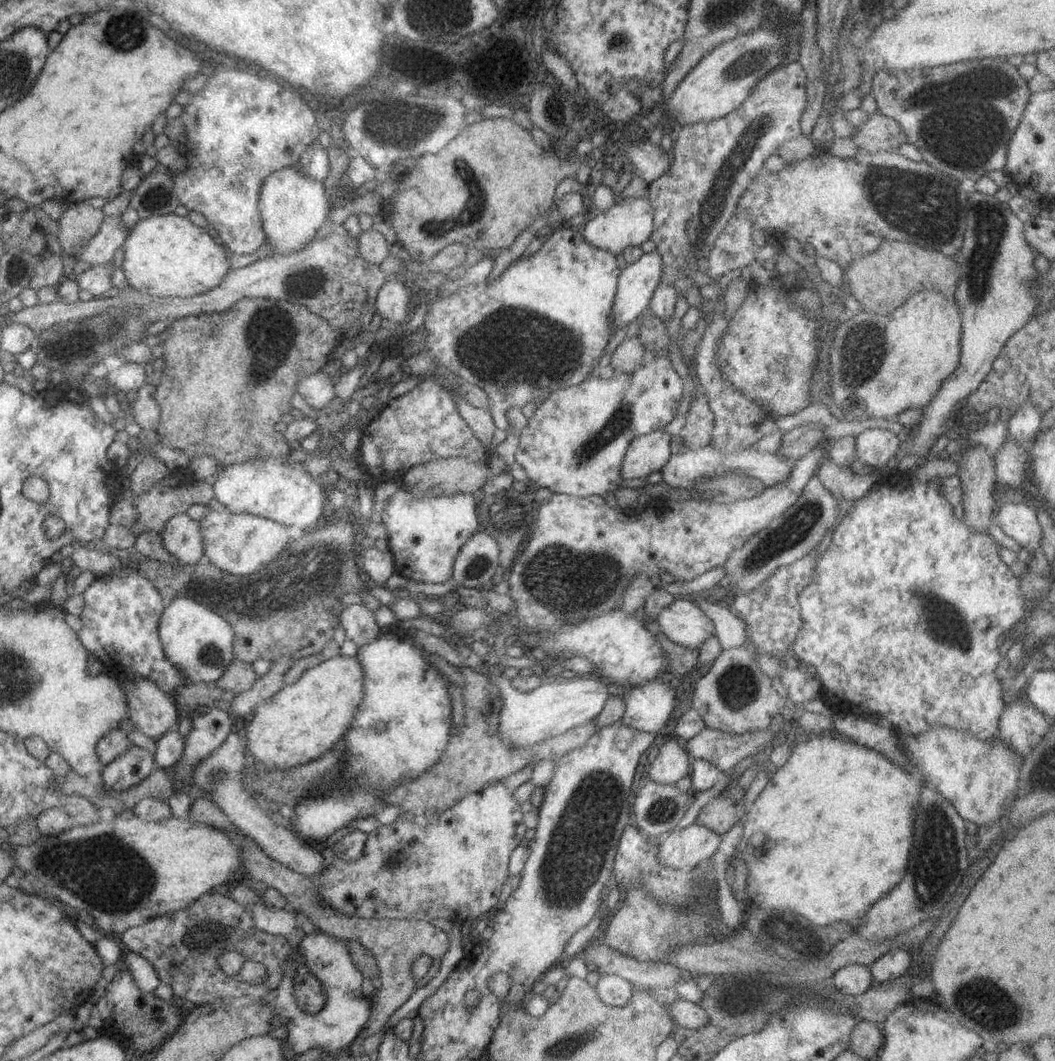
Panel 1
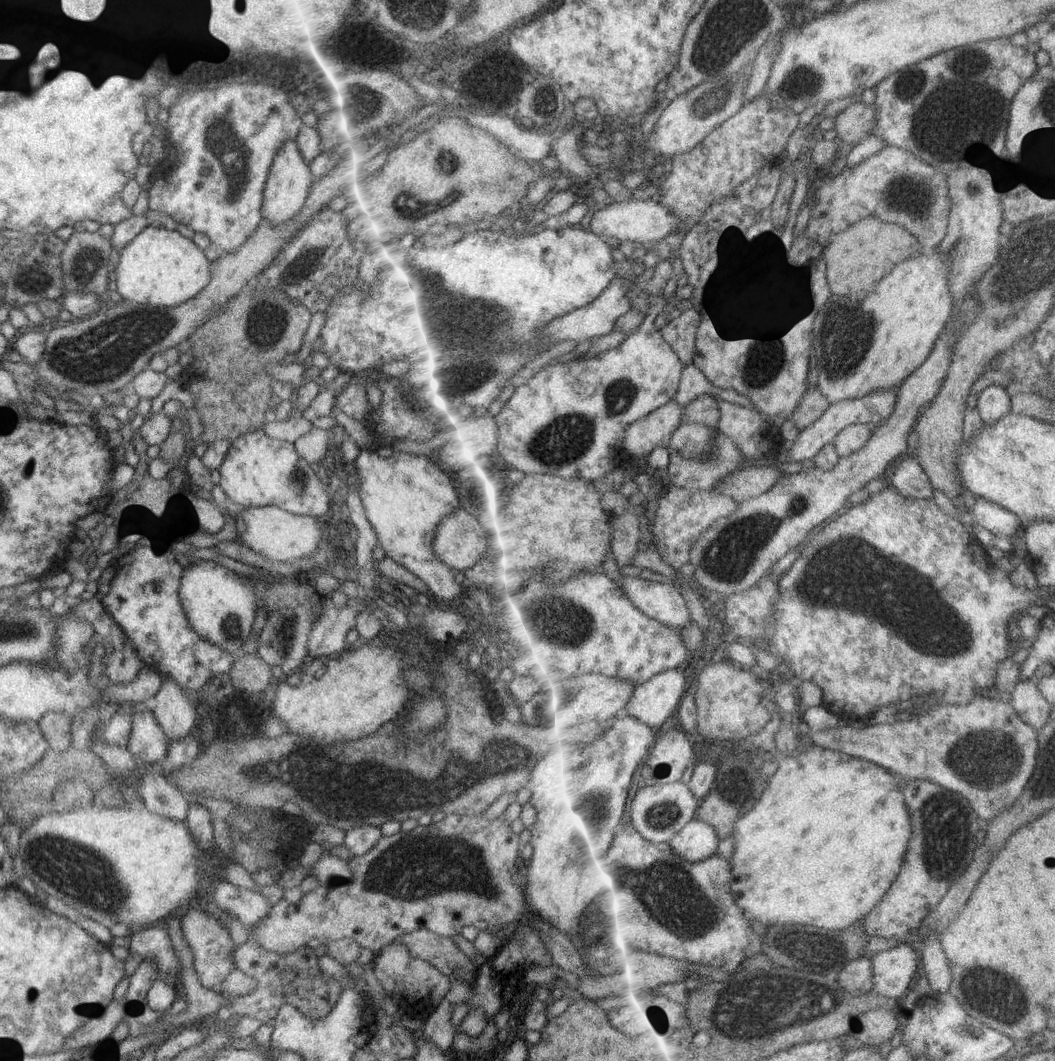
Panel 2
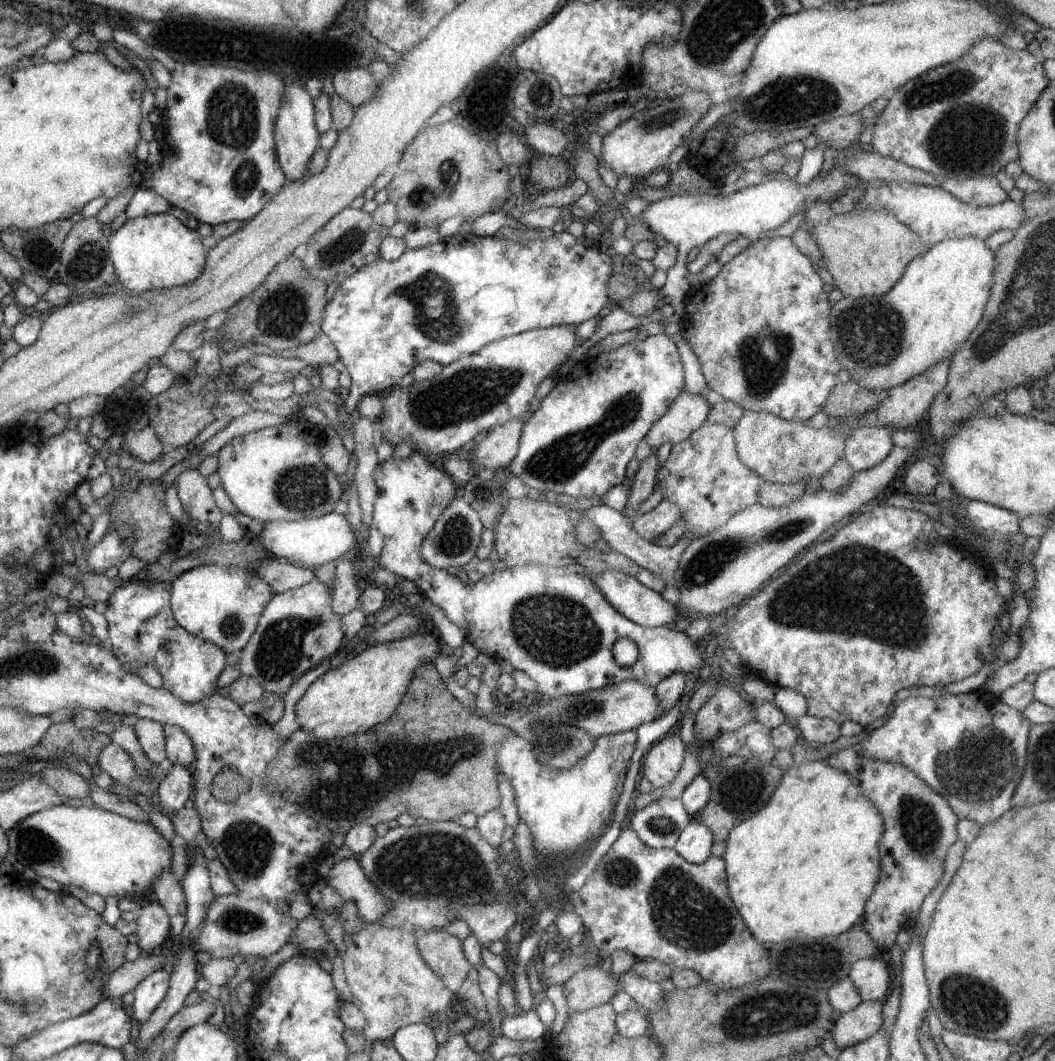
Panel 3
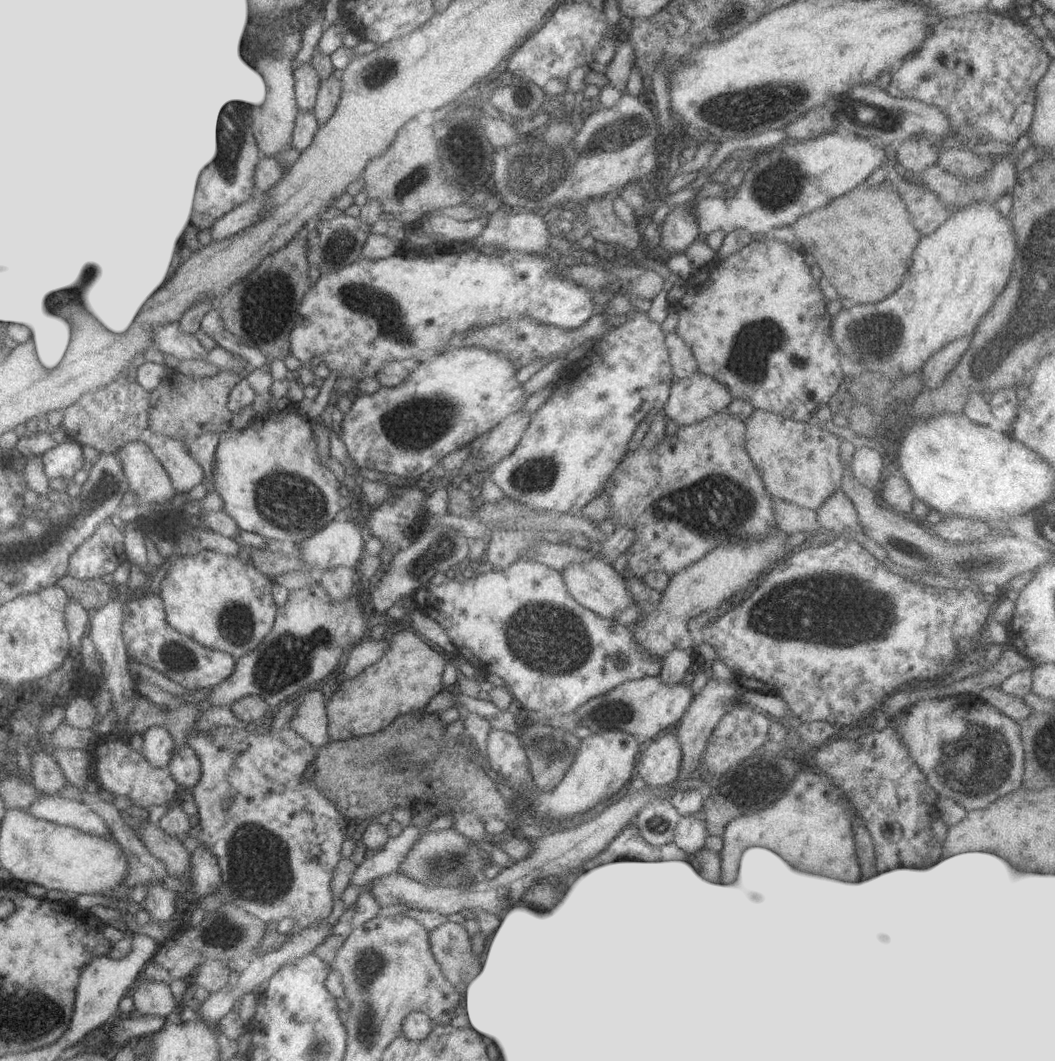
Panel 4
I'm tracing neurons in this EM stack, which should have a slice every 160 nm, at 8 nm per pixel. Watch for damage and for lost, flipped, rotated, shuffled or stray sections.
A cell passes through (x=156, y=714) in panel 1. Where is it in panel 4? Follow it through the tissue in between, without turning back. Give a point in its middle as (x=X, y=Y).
(x=186, y=769)

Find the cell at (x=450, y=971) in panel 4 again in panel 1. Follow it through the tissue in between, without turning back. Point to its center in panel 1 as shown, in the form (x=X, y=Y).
(x=398, y=944)

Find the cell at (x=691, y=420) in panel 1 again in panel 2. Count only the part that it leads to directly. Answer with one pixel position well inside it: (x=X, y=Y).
(x=705, y=410)

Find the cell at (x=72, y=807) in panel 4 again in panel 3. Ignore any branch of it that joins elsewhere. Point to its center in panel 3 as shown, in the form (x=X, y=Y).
(x=34, y=795)

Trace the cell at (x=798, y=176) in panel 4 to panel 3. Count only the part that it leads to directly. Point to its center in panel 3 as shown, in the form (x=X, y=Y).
(x=689, y=222)

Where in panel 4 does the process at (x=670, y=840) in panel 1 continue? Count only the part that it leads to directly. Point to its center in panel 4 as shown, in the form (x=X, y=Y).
(x=690, y=836)

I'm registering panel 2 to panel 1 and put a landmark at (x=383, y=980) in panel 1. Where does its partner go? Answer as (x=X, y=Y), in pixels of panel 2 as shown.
(x=385, y=989)

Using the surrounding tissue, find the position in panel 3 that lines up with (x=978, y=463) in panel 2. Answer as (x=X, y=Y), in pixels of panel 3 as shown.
(x=1002, y=470)

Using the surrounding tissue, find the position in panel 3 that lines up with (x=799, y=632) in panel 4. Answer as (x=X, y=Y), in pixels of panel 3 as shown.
(x=803, y=628)

